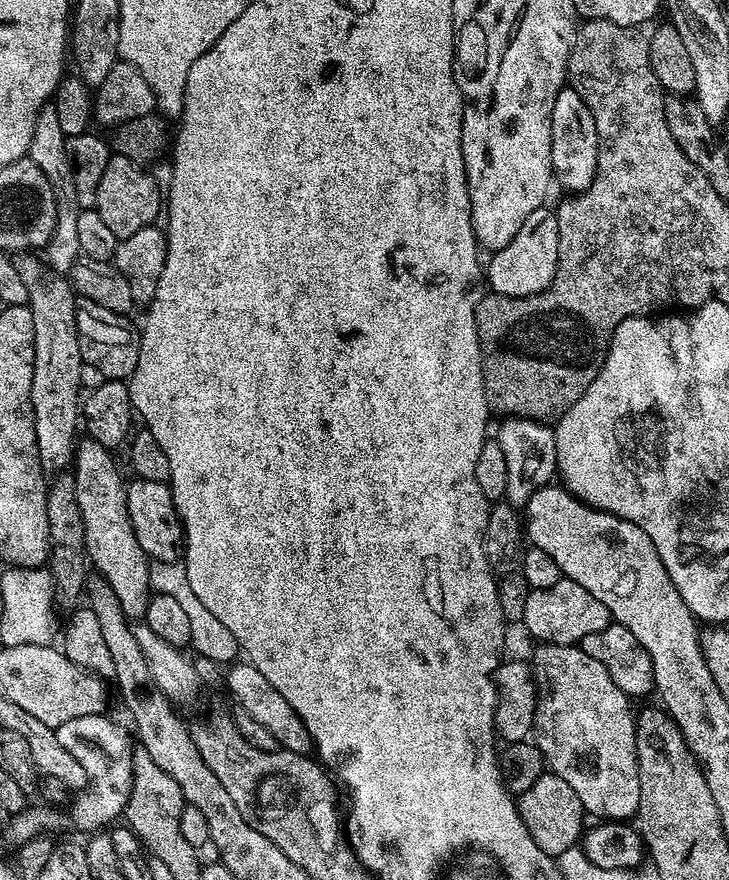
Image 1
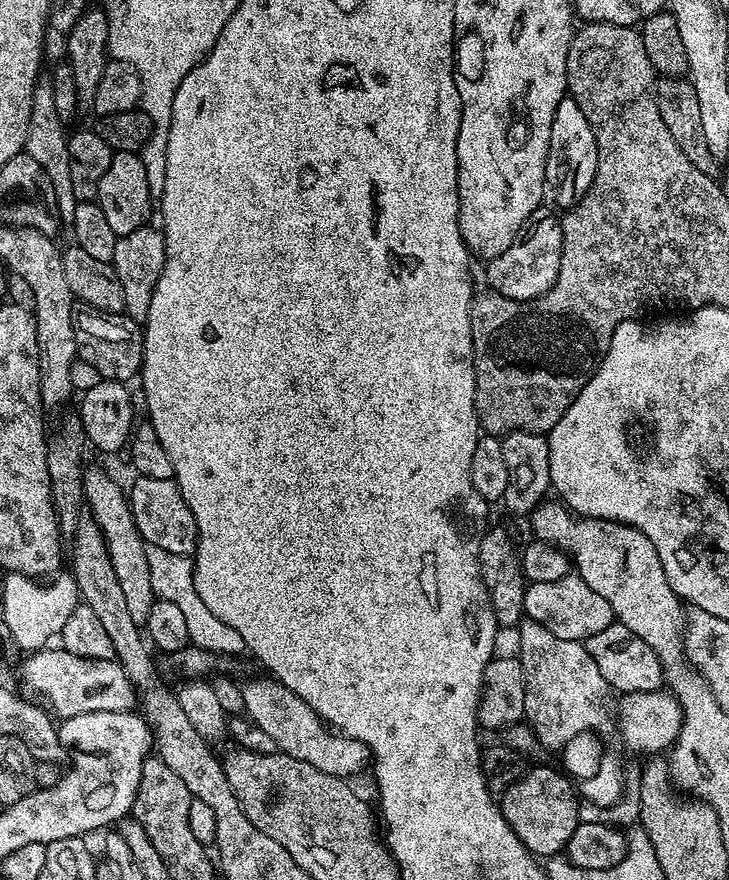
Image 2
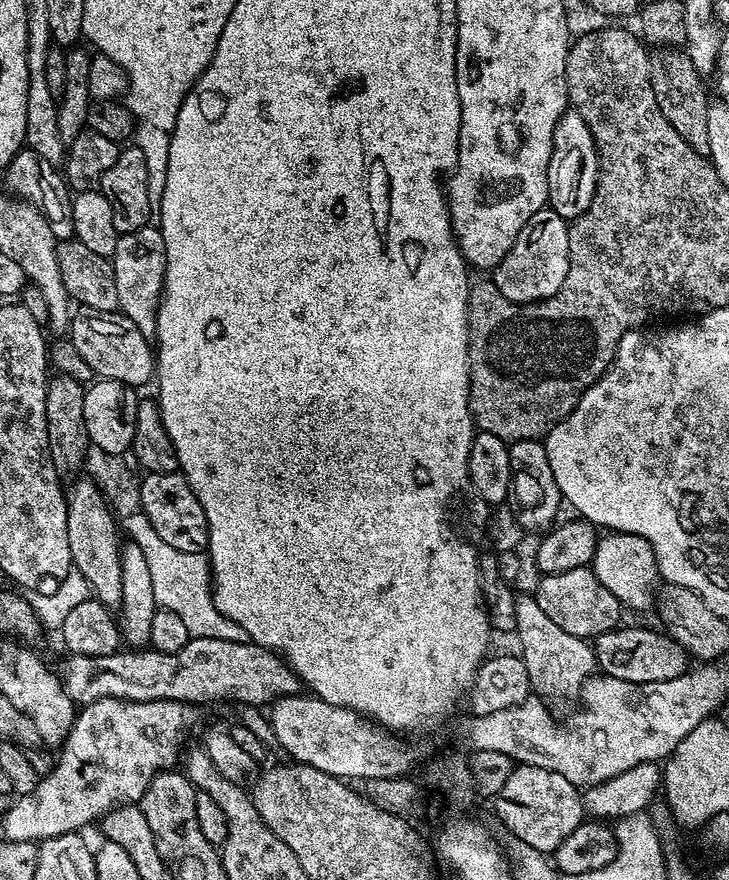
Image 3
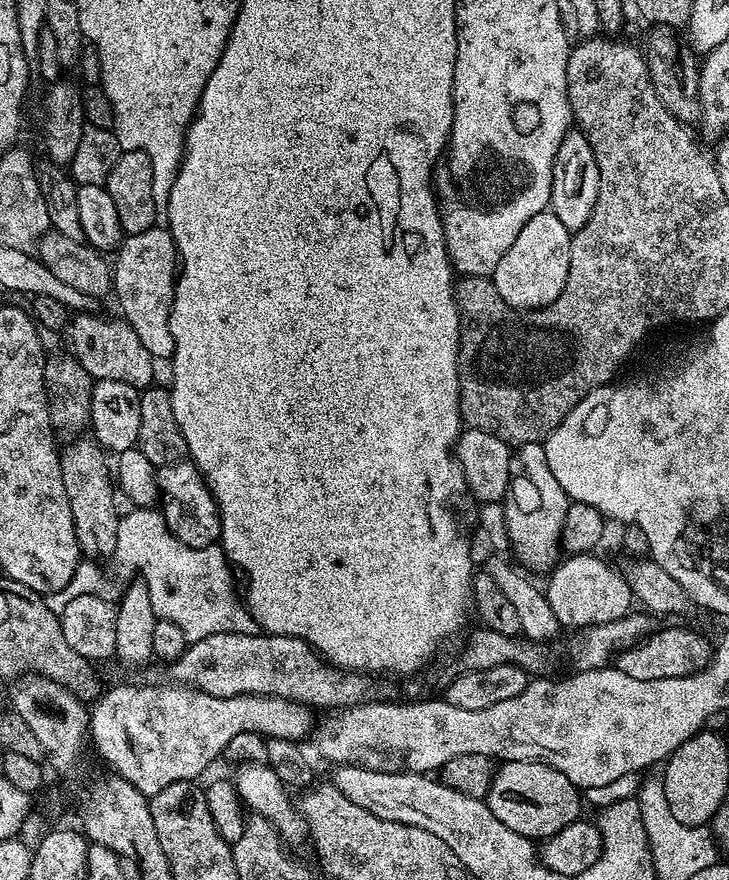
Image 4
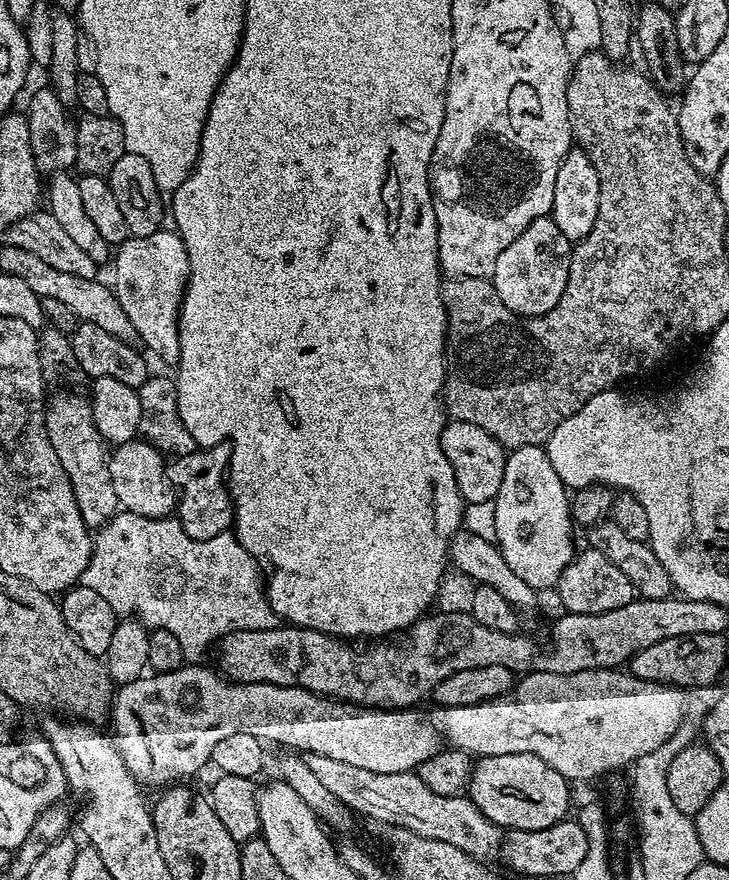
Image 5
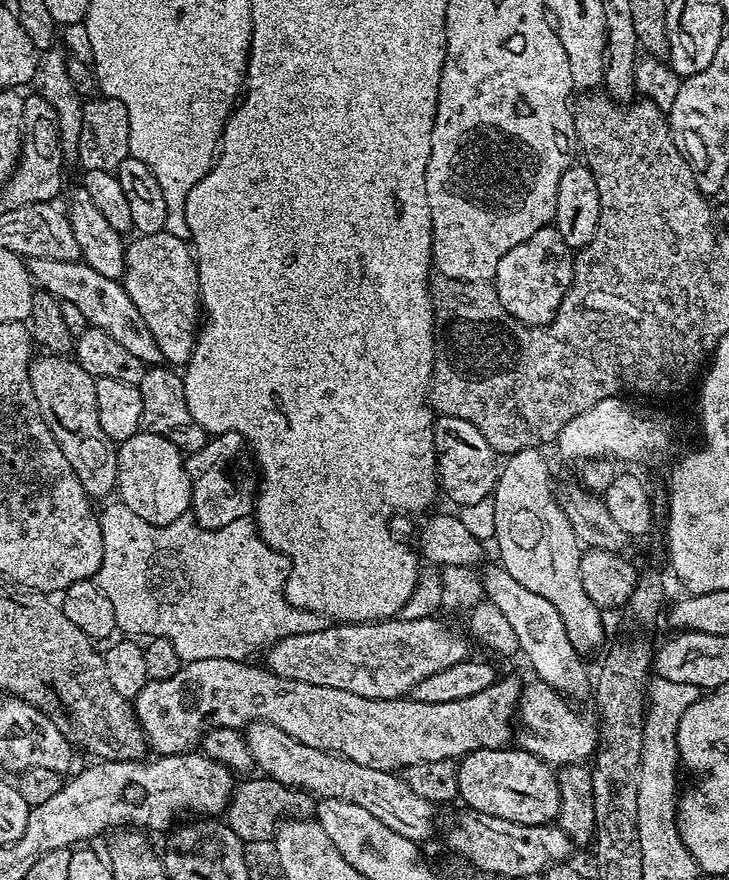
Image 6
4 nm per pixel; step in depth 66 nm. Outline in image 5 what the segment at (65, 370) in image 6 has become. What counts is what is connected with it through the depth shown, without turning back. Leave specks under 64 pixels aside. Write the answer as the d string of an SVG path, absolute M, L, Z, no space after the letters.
M87 395L56 396L53 400L51 397L46 404L44 421L50 446L54 446L54 454L58 454L58 462L62 462L66 478L70 478L74 502L78 502L78 510L82 510L82 520L89 530L103 528L116 515L118 503L110 472L112 452L108 441L98 434L98 426L94 426L91 399Z

